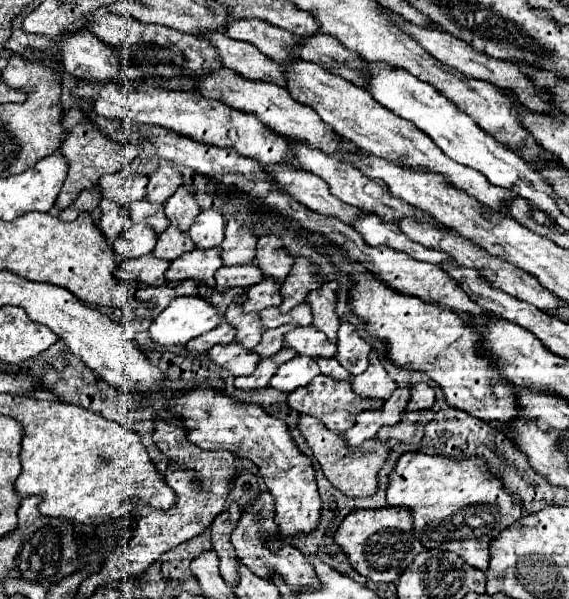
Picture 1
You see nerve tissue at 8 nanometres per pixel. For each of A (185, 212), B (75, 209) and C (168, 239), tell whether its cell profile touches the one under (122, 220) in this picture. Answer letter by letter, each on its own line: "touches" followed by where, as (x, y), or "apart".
A: apart
B: touches (100, 210)
C: apart

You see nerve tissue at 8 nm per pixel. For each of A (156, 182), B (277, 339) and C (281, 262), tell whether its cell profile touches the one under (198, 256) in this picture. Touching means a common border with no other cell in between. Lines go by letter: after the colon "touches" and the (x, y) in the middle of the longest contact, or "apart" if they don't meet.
A: apart
B: apart
C: apart

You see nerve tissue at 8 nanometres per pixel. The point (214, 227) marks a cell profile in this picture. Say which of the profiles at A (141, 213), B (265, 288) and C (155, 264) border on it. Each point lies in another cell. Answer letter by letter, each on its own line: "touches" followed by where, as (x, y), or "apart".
A: apart
B: apart
C: apart

